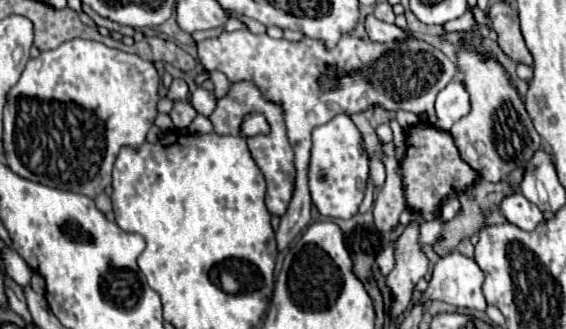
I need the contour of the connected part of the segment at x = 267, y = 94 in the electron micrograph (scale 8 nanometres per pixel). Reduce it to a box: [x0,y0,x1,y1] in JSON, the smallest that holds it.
[197,30,457,250]

